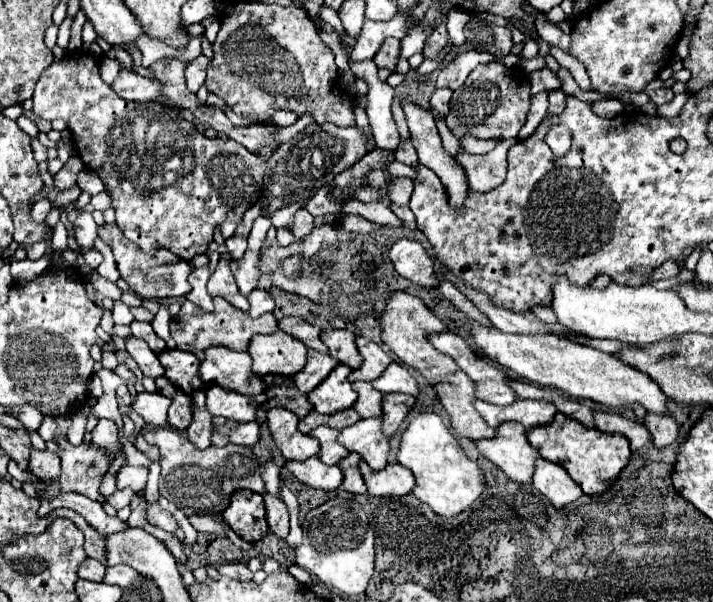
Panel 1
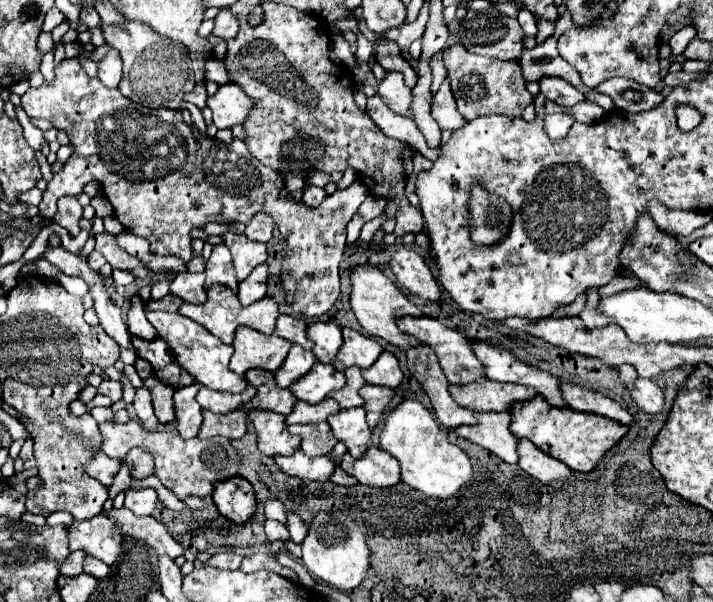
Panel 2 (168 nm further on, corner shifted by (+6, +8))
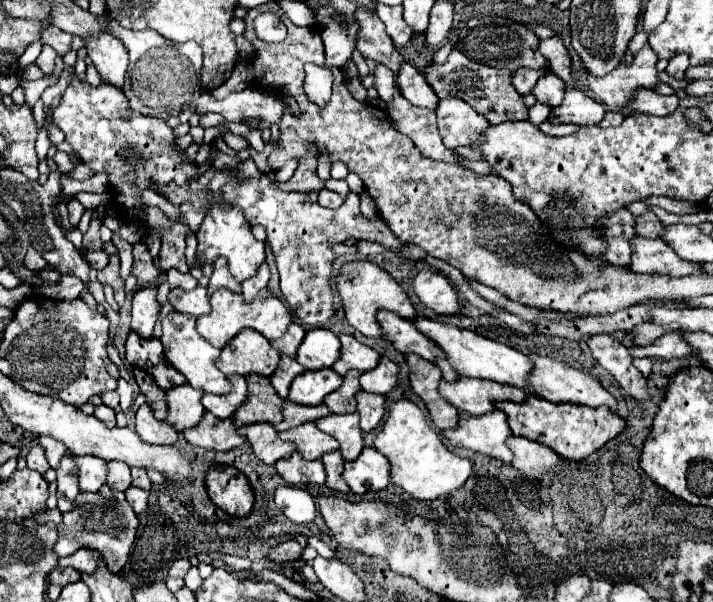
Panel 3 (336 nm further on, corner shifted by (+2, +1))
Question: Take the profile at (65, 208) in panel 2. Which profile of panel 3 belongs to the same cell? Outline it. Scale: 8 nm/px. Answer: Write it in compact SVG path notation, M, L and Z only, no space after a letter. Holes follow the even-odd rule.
M70 199L70 201L68 201L68 213L70 213L70 223L72 223L72 227L76 227L78 221L80 221L80 217L82 217L82 213L84 213L84 207L80 205L78 199Z

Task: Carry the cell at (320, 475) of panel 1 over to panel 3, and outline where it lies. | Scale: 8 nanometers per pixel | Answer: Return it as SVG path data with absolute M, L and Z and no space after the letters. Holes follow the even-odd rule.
M298 451L290 455L288 459L282 459L276 463L278 475L288 483L288 485L324 485L326 483L326 473L322 461L306 461Z

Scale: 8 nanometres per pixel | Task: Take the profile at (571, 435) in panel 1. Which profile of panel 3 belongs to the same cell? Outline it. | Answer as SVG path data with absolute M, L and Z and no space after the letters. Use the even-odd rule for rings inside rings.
M534 395L526 397L524 403L496 403L496 407L508 415L508 425L512 429L512 435L542 443L568 461L582 461L590 457L592 453L600 451L600 447L604 447L610 439L618 437L626 427L626 421L618 415L612 415L610 411L576 407L570 403L556 405Z

